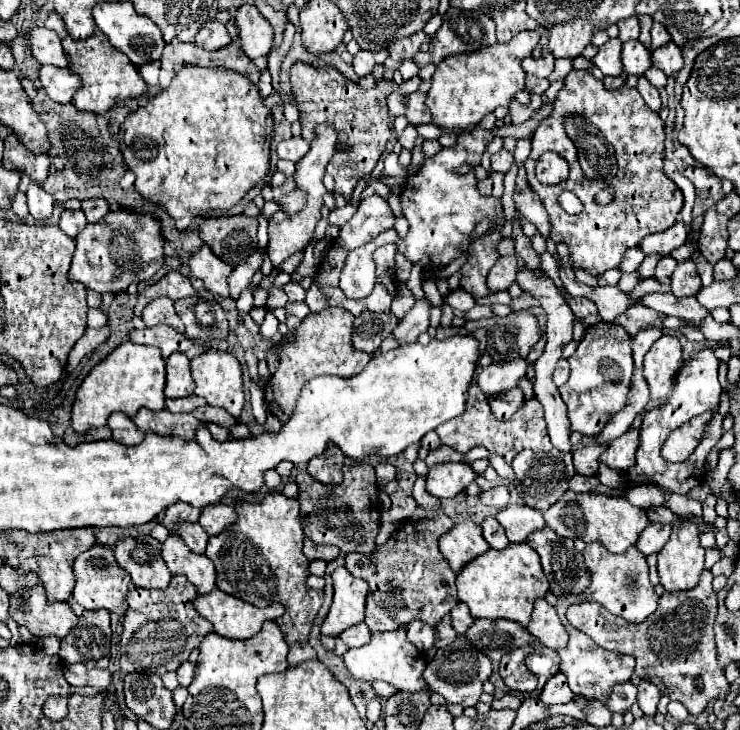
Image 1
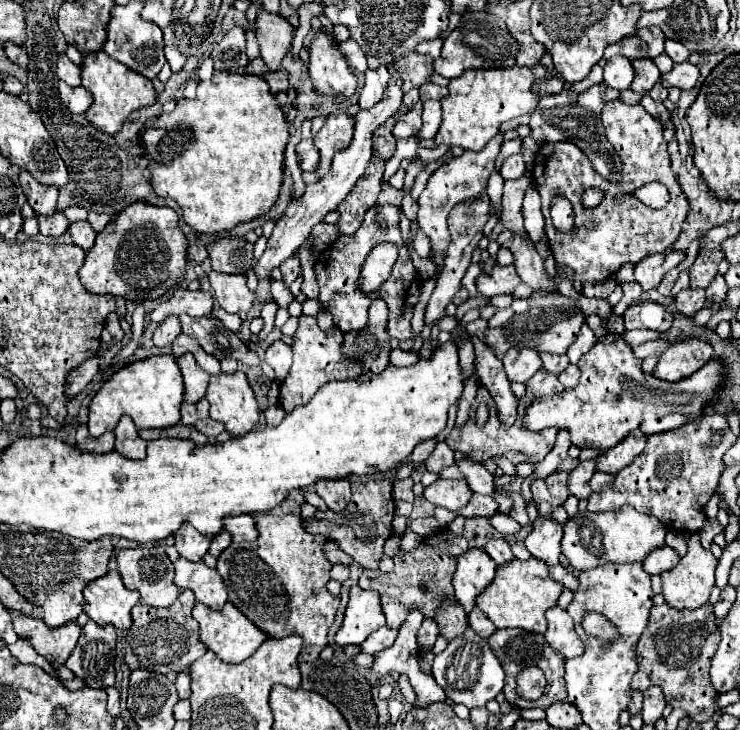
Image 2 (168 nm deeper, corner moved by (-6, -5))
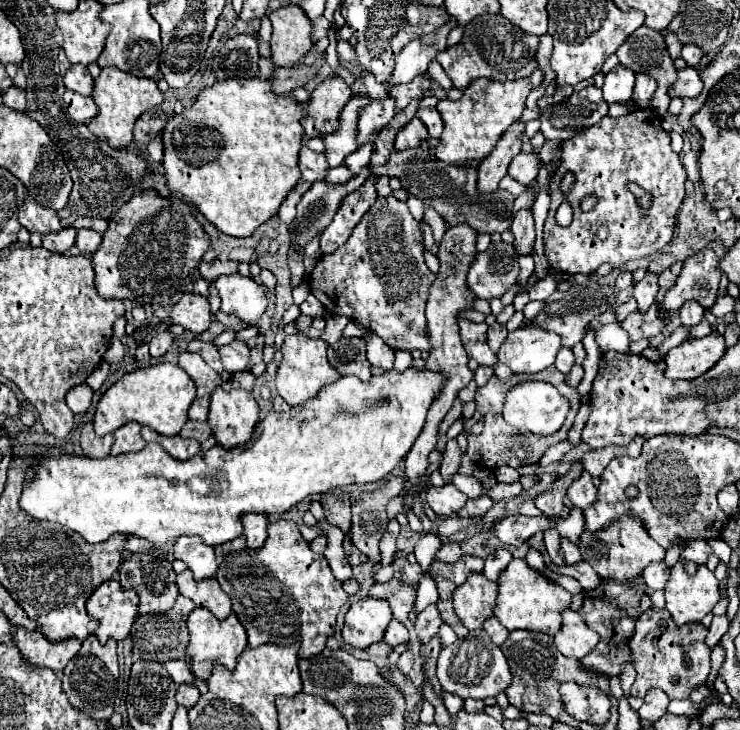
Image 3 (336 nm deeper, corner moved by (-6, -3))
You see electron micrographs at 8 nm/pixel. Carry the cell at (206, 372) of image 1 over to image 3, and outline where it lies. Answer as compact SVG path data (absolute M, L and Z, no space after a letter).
M216 387L210 397L208 423L216 441L226 447L244 445L252 437L252 429L258 421L258 403L250 391L232 389L224 391Z

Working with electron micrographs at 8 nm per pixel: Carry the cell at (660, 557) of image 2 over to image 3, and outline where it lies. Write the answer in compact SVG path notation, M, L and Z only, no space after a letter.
M660 561L660 563L652 563L648 565L644 571L642 571L642 577L646 581L646 585L654 591L654 589L664 589L666 581L668 581L668 575L670 575L670 567Z

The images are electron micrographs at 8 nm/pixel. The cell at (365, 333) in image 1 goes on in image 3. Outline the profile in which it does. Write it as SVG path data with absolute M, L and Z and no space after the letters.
M342 337L340 341L332 343L328 347L328 361L340 371L340 375L356 375L360 381L368 381L372 377L364 339Z

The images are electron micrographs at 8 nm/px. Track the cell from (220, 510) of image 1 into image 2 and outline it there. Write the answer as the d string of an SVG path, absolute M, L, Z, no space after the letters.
M252 515L226 517L224 525L226 525L226 531L234 537L234 543L238 543L238 541L256 541L256 521L254 521Z

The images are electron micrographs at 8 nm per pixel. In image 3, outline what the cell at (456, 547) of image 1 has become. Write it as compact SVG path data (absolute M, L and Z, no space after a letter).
M470 573L454 591L454 611L470 631L482 627L484 617L492 617L494 601L496 583L488 581L484 573Z

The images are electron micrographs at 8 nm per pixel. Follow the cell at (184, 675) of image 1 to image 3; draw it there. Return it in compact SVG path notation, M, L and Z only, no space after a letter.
M182 683L178 685L178 693L176 693L176 701L180 705L184 705L186 709L190 709L200 697L200 691L194 687L194 685L188 685L188 683Z

